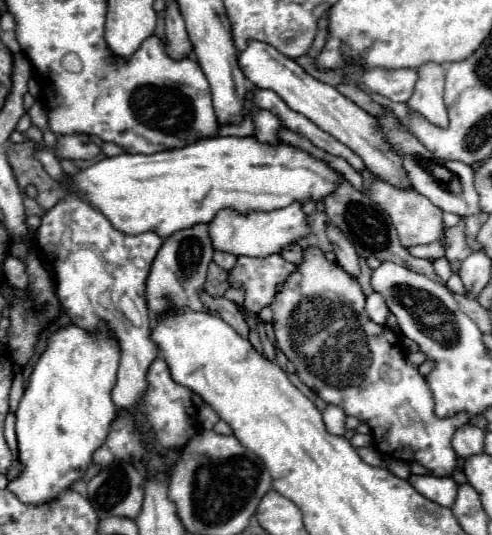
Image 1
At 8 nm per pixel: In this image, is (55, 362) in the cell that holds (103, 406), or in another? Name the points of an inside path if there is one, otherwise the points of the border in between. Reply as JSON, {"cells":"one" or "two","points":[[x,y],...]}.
{"cells":"one","points":[[95,400]]}

